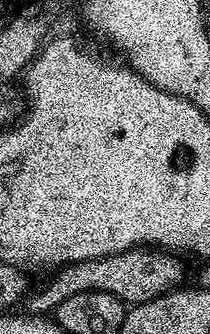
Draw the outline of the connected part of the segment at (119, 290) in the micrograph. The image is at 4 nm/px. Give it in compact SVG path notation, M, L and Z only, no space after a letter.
M139 247L100 259L64 265L55 272L58 274L47 285L40 286L35 293L33 290L25 298L24 309L27 314L35 317L46 317L53 314L54 310L60 307L60 303L64 303L64 299L80 295L80 291L108 291L108 295L116 295L116 299L126 302L127 306L139 305L169 293L171 289L177 289L183 284L182 265L177 260L181 261L173 252Z

